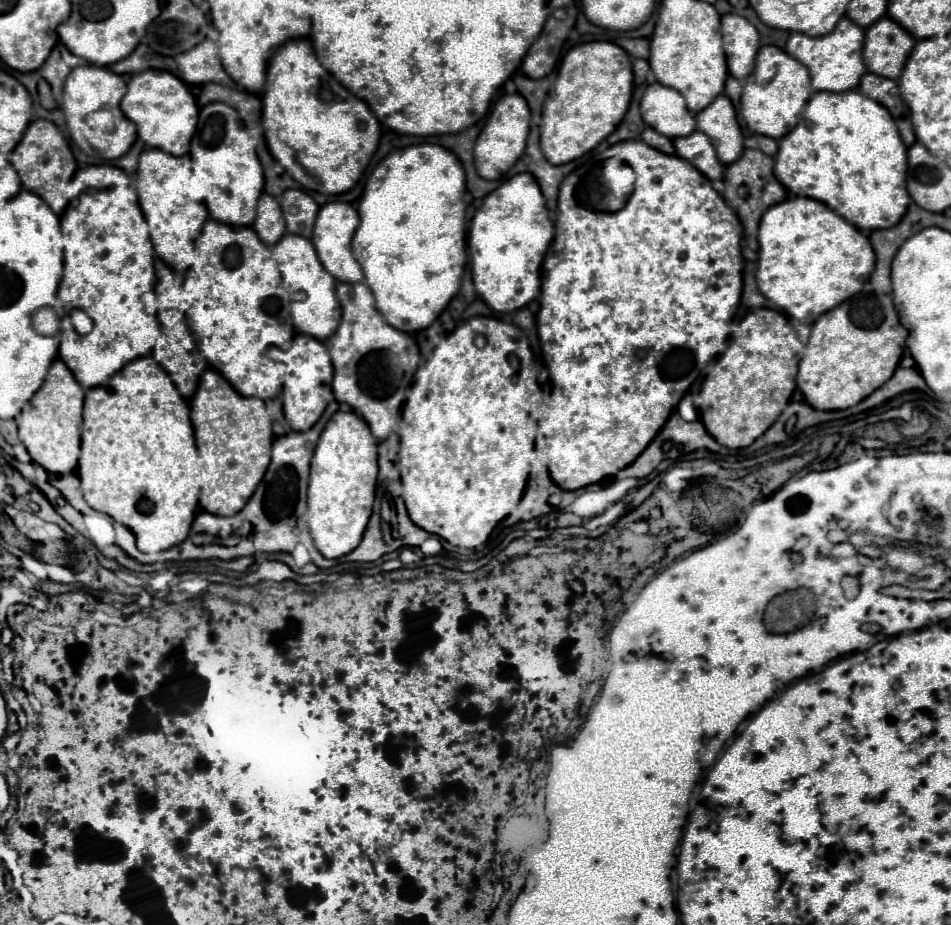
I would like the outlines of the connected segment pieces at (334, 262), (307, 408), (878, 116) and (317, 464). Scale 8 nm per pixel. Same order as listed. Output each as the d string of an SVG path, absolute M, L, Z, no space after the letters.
M333 201L320 207L315 227L313 227L313 245L317 249L319 261L323 263L323 267L339 281L343 283L359 283L363 281L363 271L359 267L359 263L355 263L351 250L351 241L355 233L355 227L359 225L359 215L355 211L353 205L349 203L341 203L341 201Z
M295 335L291 349L283 353L281 361L287 365L286 373L283 364L285 381L283 381L283 393L281 393L285 419L293 431L307 431L319 421L327 403L333 399L333 395L331 395L333 367L331 367L329 349L323 341L311 339L311 335Z
M815 91L803 109L797 127L779 141L779 153L775 155L775 177L779 183L783 183L795 195L825 203L831 207L831 211L861 231L889 229L899 223L911 201L905 187L905 175L907 147L899 137L891 113L859 91Z
M337 411L325 425L321 439L315 447L311 459L311 479L309 479L309 501L307 501L307 525L315 547L327 557L337 559L351 553L363 537L367 521L373 511L375 501L375 483L377 483L377 443L367 427L367 423L353 411Z

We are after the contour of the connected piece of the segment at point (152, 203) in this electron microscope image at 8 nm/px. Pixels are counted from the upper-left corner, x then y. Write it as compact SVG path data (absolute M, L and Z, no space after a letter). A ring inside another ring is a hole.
M147 148L142 152L140 158L144 158L143 163L139 165L137 169L137 193L139 193L139 211L143 209L143 219L147 219L147 231L151 231L149 235L149 241L151 241L151 247L153 247L153 271L155 271L155 305L157 305L157 321L159 321L159 315L161 315L161 307L165 309L185 309L181 303L183 303L183 273L179 271L187 271L187 267L191 265L192 258L194 257L193 251L195 251L194 243L195 239L199 239L201 231L203 231L203 223L207 219L211 219L208 213L205 203L203 203L203 195L201 195L201 183L193 171L193 161L189 159L189 155L175 156L168 154L160 149ZM159 263L165 263L175 269L175 279L173 283L167 283L165 289L157 289L159 285L159 277L157 277L157 265Z

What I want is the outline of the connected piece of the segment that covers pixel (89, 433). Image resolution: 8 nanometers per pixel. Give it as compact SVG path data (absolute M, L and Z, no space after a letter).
M139 357L127 363L127 367L109 379L107 387L93 387L85 393L79 437L81 443L77 475L81 481L83 497L95 511L107 513L115 521L129 527L135 533L137 547L143 553L169 549L187 537L197 513L199 499L199 467L191 427L191 411L189 419L189 407L185 399L153 357Z

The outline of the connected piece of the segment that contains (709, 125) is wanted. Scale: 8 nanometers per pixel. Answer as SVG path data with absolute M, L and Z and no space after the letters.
M719 95L711 107L705 107L695 115L697 129L703 131L711 143L715 143L715 151L719 161L729 165L743 153L743 133L739 129L737 112L727 95Z

